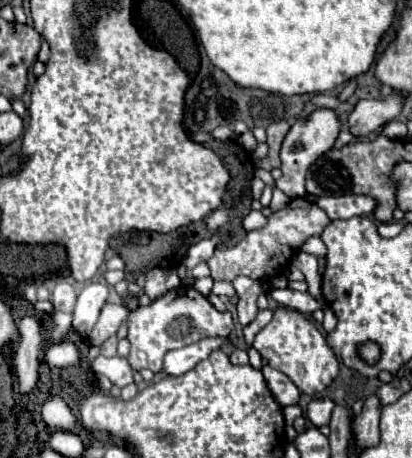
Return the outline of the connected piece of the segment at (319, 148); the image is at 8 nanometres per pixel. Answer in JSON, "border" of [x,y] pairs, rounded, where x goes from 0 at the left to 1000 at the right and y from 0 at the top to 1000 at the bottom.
{"border":[[[774,238],[774,242],[755,247],[755,255],[740,269],[716,269],[701,282],[701,290],[687,308],[687,321],[682,321],[687,386],[682,386],[682,395],[667,395],[667,408],[677,408],[706,434],[740,430],[745,426],[745,417],[740,417],[740,378],[769,343],[779,343],[789,330],[799,330],[808,321],[808,312],[823,295],[823,277],[828,277],[828,269],[823,269],[813,242],[803,242],[803,238]]]}

